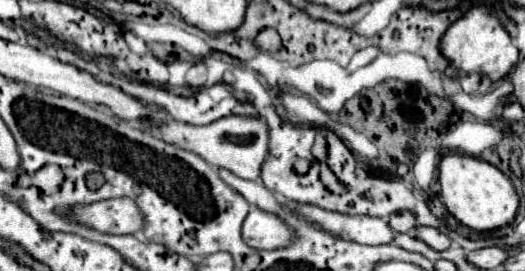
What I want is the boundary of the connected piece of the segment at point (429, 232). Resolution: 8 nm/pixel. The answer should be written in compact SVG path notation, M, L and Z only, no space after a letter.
M417 227L415 233L413 233L413 237L419 239L419 241L423 241L423 243L427 243L435 251L445 251L449 247L449 237L443 235L443 233L439 233L433 227Z

